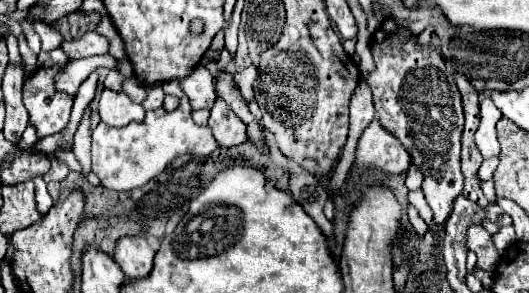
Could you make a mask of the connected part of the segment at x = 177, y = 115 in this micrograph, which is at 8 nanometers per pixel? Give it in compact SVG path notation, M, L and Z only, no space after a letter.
M178 80L165 82L162 85L165 94L180 97L180 107L166 111L164 107L146 111L146 119L136 123L132 121L126 127L114 129L106 123L98 123L92 131L92 171L98 175L102 187L112 191L130 191L142 187L150 179L158 177L168 169L168 165L184 155L210 155L218 143L208 127L200 127L192 121L190 103L180 87Z

